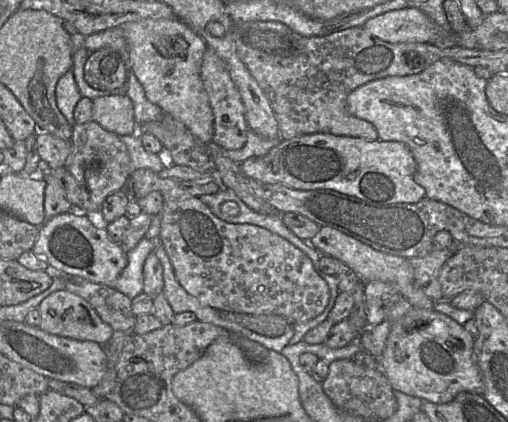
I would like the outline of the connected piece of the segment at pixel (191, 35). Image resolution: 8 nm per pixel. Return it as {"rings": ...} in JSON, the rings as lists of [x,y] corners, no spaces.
{"rings":[[[178,17],[143,19],[120,26],[128,44],[132,69],[146,98],[164,114],[182,122],[201,142],[212,141],[214,116],[200,76],[203,55],[208,48],[204,39]]]}

